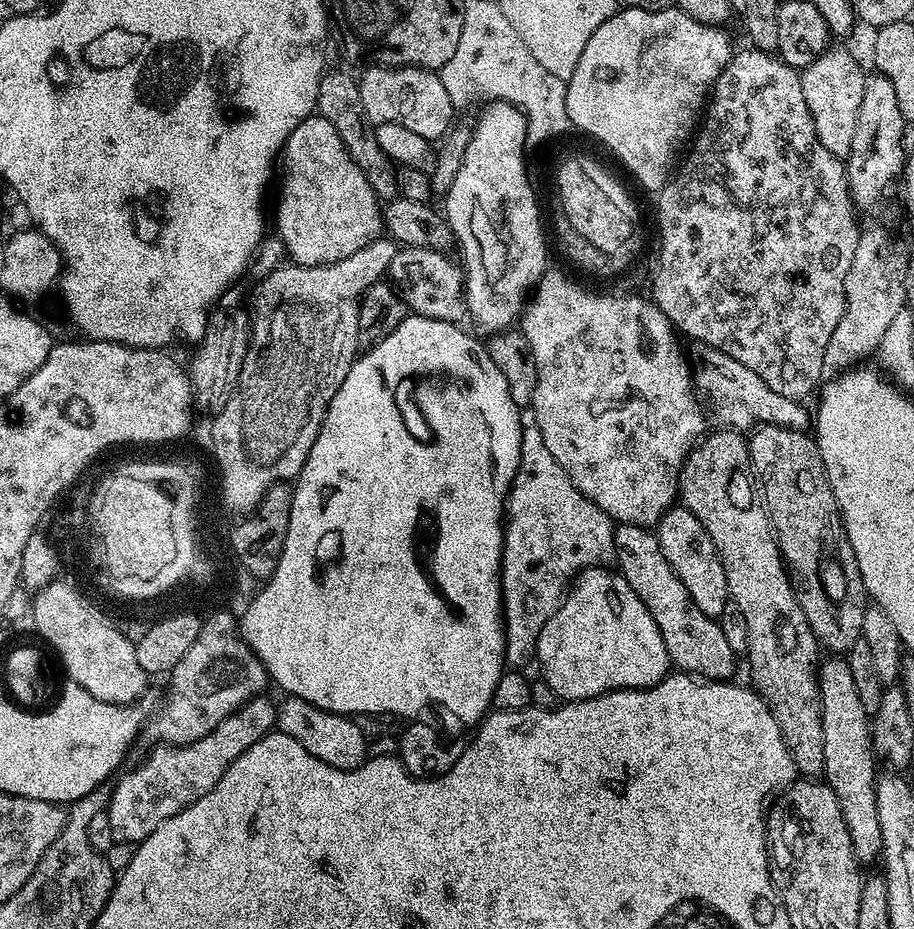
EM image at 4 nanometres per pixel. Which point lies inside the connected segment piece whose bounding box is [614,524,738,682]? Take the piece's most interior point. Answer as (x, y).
(695, 644)

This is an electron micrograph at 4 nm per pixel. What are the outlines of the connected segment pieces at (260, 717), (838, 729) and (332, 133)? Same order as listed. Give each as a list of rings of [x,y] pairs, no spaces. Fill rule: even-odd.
[[[261,694],[248,700],[234,714],[218,722],[218,726],[213,732],[206,734],[206,738],[198,738],[192,744],[161,744],[153,747],[153,752],[133,772],[125,771],[115,781],[116,789],[111,789],[106,809],[114,840],[135,846],[151,832],[158,830],[158,826],[162,826],[166,818],[178,814],[183,808],[214,790],[214,786],[238,758],[238,754],[250,750],[254,742],[277,727],[277,705],[272,705],[266,697],[267,695]]]
[[[828,658],[818,669],[820,705],[822,706],[822,754],[824,755],[823,779],[834,790],[838,806],[842,806],[842,818],[846,818],[846,830],[850,830],[850,842],[861,865],[877,863],[883,853],[882,826],[878,826],[878,798],[876,778],[878,759],[872,747],[870,714],[858,698],[854,677],[850,675],[847,659]]]
[[[319,114],[306,117],[290,134],[284,144],[282,164],[284,160],[284,181],[280,184],[280,201],[276,204],[275,235],[284,244],[285,253],[295,263],[309,268],[319,264],[333,264],[342,258],[350,258],[362,246],[370,246],[370,242],[382,236],[382,204],[374,194],[370,182],[366,182],[366,174],[358,168],[358,162],[350,158],[342,138],[338,138],[338,130],[326,122]]]

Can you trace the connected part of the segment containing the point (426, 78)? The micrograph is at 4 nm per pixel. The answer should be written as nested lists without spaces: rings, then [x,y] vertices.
[[[368,66],[364,73],[359,73],[358,83],[362,94],[362,110],[368,115],[373,125],[386,122],[398,122],[406,126],[406,130],[414,130],[414,134],[420,135],[433,142],[443,141],[453,127],[452,114],[454,107],[449,94],[440,81],[439,75],[431,68],[390,68],[387,66]]]

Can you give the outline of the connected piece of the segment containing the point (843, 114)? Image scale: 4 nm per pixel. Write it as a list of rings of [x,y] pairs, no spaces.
[[[829,46],[824,53],[810,65],[803,69],[800,81],[802,82],[802,94],[806,94],[806,106],[810,106],[810,118],[814,118],[814,130],[818,134],[818,140],[830,154],[841,158],[847,158],[854,142],[854,130],[858,126],[858,106],[862,106],[862,86],[864,85],[865,69],[860,69],[860,64],[844,48]]]

